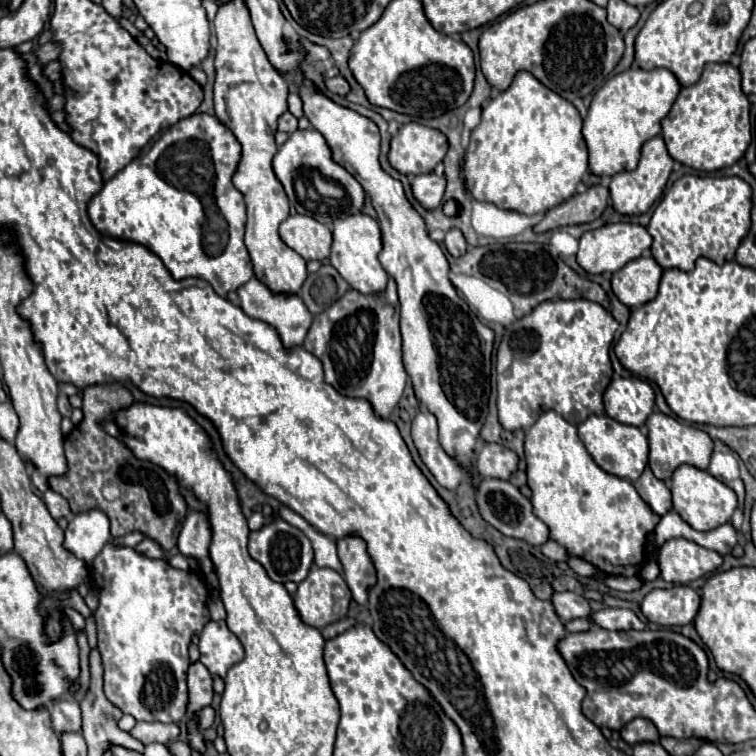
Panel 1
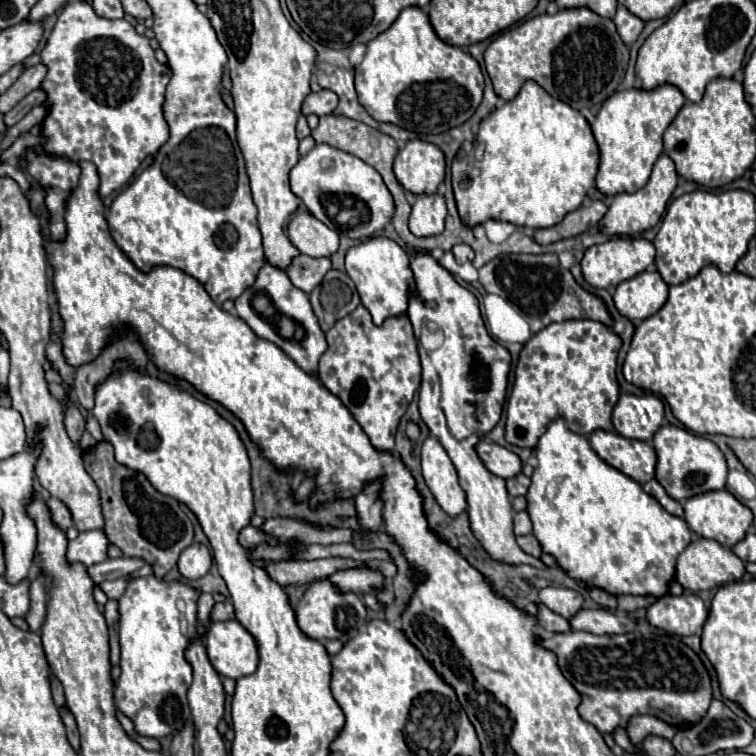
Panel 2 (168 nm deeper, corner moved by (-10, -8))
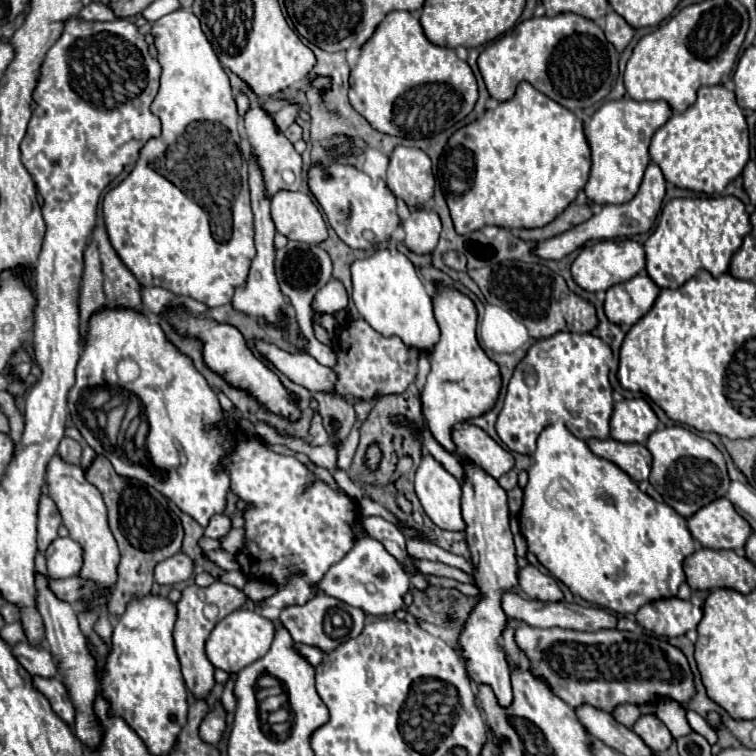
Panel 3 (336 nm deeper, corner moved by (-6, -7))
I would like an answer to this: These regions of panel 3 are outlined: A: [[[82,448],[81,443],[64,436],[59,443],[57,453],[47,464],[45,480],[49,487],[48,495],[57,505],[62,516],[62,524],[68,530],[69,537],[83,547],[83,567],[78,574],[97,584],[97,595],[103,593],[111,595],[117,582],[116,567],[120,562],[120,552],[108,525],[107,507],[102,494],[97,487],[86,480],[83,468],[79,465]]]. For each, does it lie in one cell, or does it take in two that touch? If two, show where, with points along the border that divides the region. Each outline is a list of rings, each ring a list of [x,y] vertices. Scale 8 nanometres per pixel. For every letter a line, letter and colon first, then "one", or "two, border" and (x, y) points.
A: two, border (55, 453), (58, 453), (66, 461), (78, 465)

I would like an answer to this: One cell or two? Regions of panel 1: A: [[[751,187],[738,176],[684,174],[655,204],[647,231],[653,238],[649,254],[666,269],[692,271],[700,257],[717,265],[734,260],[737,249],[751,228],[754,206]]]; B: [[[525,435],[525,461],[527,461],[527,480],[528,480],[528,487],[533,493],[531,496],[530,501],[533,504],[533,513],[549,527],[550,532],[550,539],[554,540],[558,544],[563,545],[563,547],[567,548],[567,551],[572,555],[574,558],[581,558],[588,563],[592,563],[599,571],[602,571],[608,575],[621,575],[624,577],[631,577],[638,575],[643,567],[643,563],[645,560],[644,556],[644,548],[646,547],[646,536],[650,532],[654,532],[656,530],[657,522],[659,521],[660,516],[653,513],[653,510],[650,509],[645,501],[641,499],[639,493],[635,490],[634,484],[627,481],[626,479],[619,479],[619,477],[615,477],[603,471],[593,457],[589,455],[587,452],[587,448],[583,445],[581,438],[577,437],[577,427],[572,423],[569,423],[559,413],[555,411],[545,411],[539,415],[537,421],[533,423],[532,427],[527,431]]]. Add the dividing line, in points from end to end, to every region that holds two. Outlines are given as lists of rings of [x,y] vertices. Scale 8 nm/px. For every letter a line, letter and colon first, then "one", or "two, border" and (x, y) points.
A: one
B: one

